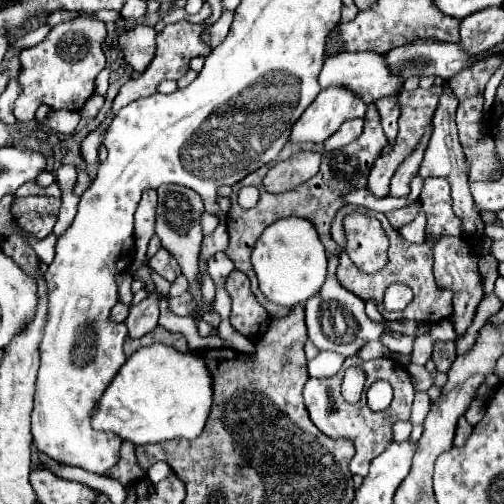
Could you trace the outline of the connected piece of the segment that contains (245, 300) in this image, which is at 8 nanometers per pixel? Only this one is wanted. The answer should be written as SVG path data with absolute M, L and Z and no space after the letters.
M235 269L227 277L225 289L233 301L231 325L237 331L243 331L245 337L259 337L261 331L265 333L269 325L269 313L257 303L255 295L251 293L249 277Z

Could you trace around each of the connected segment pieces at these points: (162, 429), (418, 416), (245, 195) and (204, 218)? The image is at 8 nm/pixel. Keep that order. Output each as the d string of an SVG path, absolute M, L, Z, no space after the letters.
M163 343L137 349L119 369L93 411L93 429L113 431L135 445L161 443L183 437L195 439L205 427L211 411L213 385L209 369L199 353L181 353Z
M417 391L415 393L415 401L413 401L411 423L423 423L427 413L429 413L429 395L425 391Z
M246 186L240 190L239 202L244 209L253 208L259 200L259 190L256 187Z
M204 211L201 216L201 226L203 228L203 235L210 235L218 226L219 220L216 216Z

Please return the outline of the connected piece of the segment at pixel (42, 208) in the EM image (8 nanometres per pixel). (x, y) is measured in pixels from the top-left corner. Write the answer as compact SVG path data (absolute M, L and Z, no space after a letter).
M47 195L23 197L13 201L11 215L21 229L35 235L37 239L45 239L53 231L59 207L61 207L59 197L47 197Z

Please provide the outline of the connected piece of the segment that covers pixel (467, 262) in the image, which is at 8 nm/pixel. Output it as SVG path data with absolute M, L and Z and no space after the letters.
M431 237L433 239L433 273L435 273L435 281L439 281L439 287L447 287L455 293L453 297L453 325L457 335L461 337L467 327L471 325L473 317L475 317L475 309L479 305L479 301L483 299L483 287L481 287L481 277L477 271L477 261L479 257L475 255L473 247L461 239L461 237Z

